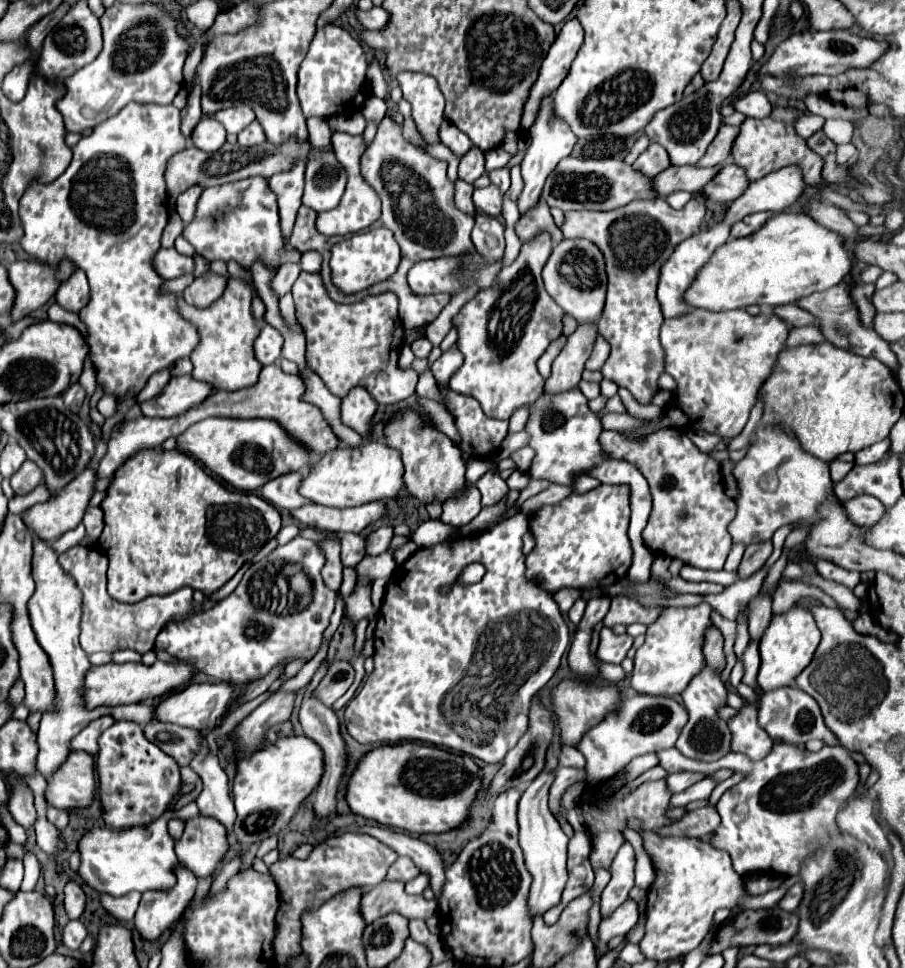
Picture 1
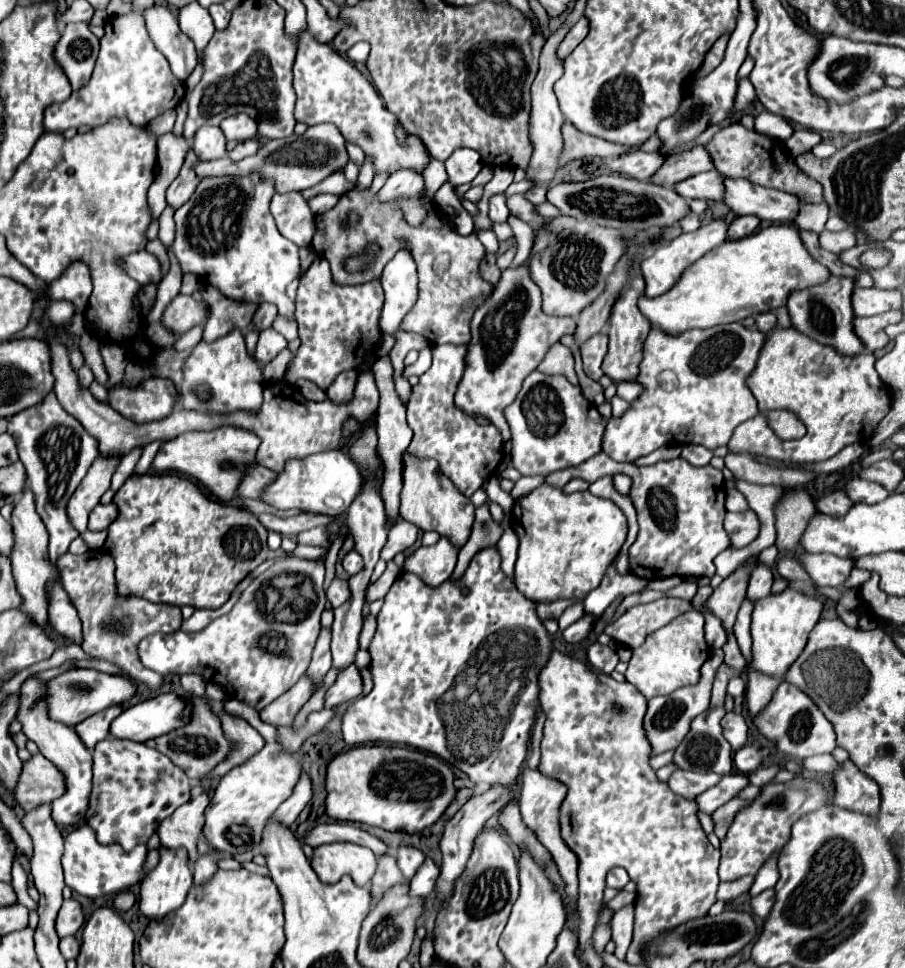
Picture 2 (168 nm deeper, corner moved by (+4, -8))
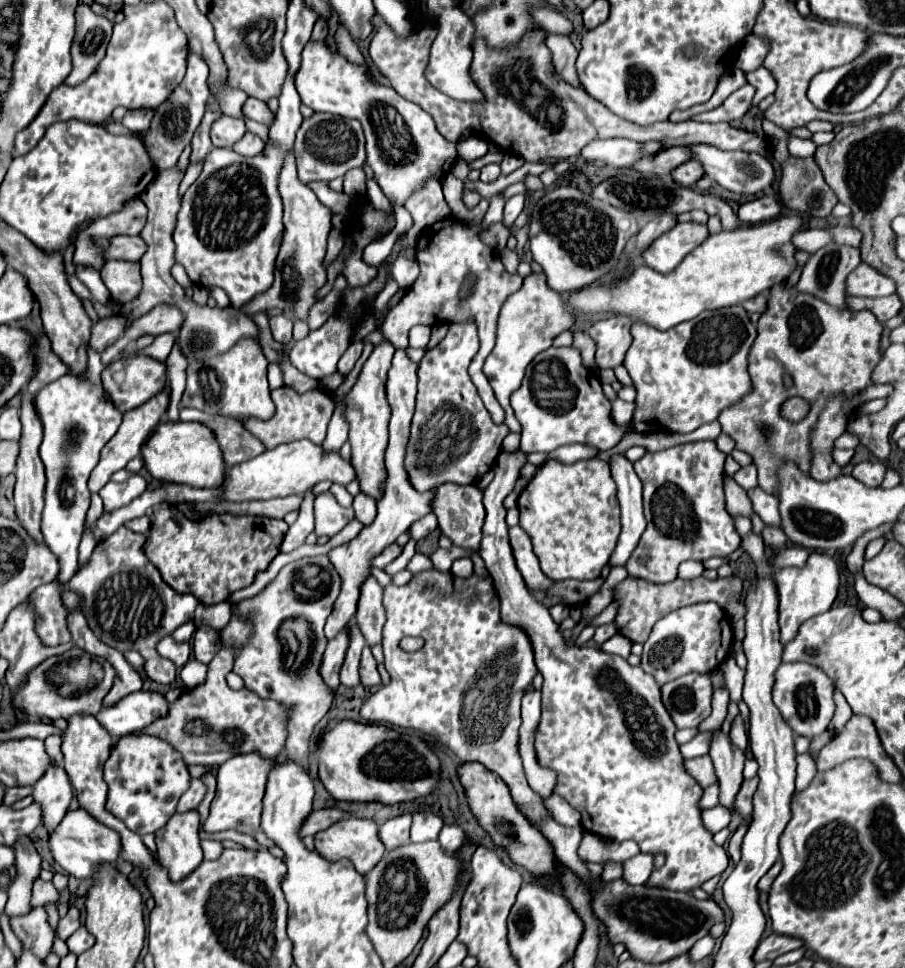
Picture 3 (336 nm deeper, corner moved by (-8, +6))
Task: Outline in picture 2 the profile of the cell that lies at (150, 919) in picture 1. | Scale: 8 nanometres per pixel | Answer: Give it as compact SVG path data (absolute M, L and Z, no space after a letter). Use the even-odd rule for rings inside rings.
M160 848L160 862L158 866L146 874L146 878L140 884L140 900L138 908L148 920L160 920L166 914L178 910L184 904L184 898L188 896L188 890L192 888L192 870L188 868L188 856L186 850L166 850Z

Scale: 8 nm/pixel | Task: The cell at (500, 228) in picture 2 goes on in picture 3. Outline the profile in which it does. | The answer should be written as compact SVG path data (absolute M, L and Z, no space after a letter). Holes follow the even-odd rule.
M526 224L523 228L520 230L516 230L514 228L514 225L509 227L510 233L512 236L514 236L517 240L517 246L516 246L516 254L518 254L518 258L522 260L522 256L524 254L524 247L527 241L529 240L528 232L528 224Z

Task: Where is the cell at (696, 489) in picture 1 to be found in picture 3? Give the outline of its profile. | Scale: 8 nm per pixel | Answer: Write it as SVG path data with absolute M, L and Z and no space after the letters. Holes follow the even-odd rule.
M700 440L690 444L676 444L660 452L646 452L640 460L634 462L634 470L644 486L642 500L646 530L640 538L638 548L632 552L628 560L626 570L630 576L644 578L656 584L672 582L676 580L678 566L684 560L704 562L714 556L730 556L740 546L740 536L724 502L724 460L726 454L716 448L714 440Z

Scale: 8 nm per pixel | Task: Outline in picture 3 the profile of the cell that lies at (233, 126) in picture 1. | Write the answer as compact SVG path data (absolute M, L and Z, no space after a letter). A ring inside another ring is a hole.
M248 98L246 104L244 104L244 114L256 122L262 122L266 126L272 124L274 120L274 112L266 106L266 102L262 100L256 100L256 98Z

